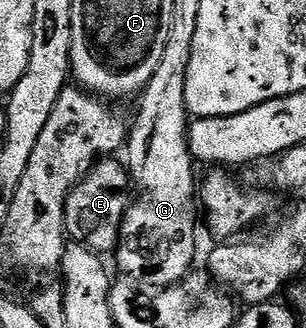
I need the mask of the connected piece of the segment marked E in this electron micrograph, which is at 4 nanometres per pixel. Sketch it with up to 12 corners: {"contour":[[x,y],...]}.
{"contour":[[102,158],[69,192],[65,234],[112,253],[131,177]]}

